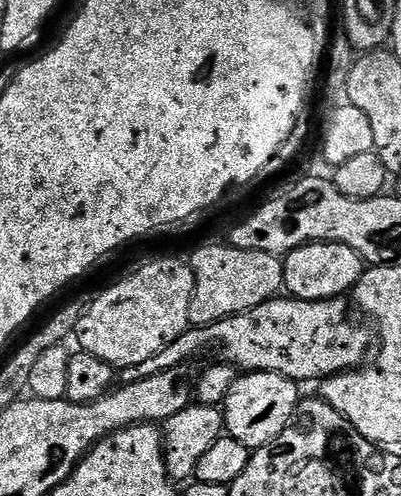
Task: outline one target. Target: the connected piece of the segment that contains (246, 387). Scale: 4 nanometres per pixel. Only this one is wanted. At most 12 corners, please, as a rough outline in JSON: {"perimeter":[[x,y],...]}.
{"perimeter":[[238,374],[223,404],[228,438],[275,441],[297,411],[294,380]]}

